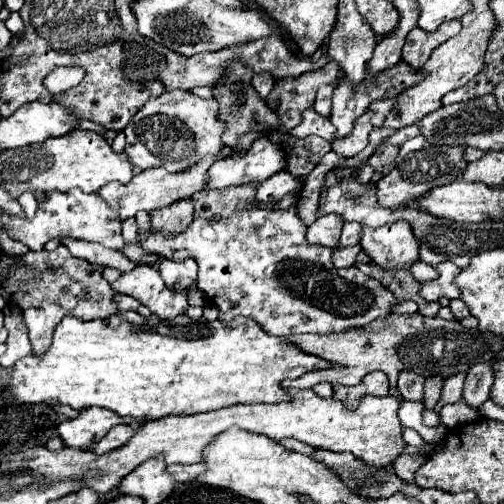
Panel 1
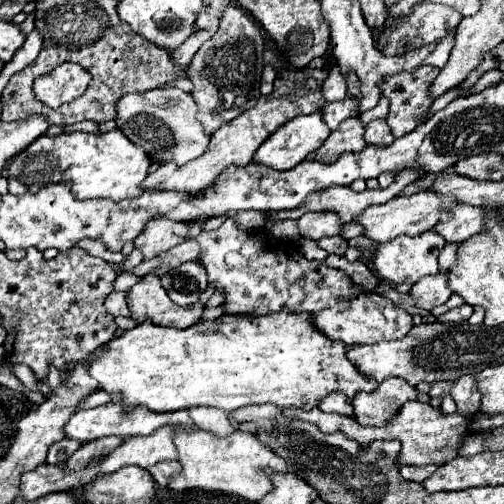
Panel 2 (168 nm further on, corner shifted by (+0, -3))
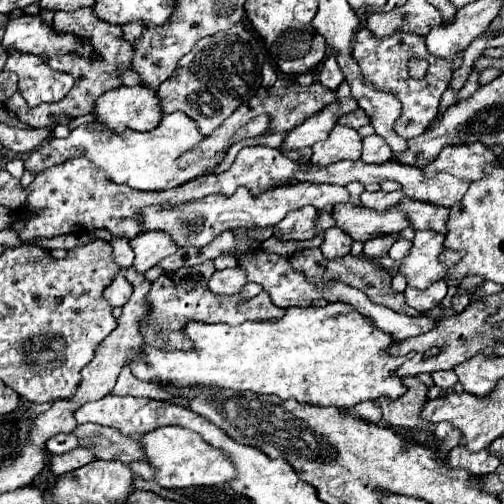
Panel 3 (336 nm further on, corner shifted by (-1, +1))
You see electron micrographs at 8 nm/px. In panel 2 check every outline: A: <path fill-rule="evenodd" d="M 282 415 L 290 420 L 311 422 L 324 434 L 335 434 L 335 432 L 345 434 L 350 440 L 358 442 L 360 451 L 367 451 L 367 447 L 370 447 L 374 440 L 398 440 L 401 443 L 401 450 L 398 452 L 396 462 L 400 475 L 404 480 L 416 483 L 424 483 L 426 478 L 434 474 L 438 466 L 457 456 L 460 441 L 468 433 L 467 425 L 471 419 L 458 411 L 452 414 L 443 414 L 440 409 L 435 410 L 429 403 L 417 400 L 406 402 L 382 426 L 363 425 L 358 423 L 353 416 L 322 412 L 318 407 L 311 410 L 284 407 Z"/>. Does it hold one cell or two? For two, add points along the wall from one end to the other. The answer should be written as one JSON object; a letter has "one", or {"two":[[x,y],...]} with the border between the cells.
{"A":{"two":[[399,467],[430,463],[436,467]]}}

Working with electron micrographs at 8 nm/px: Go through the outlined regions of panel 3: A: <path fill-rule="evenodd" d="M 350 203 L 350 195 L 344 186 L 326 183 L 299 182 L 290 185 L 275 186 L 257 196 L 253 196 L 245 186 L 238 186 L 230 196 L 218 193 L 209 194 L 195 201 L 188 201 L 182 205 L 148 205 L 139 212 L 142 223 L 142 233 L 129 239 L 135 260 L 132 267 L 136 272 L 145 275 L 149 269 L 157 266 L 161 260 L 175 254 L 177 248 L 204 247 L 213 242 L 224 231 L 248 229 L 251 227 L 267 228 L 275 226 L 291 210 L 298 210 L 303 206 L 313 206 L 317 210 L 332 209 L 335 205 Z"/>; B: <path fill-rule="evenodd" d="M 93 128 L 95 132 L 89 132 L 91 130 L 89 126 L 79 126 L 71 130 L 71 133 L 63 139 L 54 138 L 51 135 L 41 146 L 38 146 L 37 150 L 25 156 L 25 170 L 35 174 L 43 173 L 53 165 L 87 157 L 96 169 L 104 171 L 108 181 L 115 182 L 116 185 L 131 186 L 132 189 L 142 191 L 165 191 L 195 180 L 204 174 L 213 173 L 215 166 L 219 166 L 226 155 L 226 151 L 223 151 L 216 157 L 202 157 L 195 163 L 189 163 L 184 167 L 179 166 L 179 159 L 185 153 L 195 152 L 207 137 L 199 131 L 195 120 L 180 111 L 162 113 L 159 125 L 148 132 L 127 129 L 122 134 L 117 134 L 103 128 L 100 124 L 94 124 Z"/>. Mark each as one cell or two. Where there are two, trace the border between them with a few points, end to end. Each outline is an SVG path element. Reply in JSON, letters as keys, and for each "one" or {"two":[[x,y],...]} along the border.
{"A":{"two":[[142,233],[153,229],[165,231],[177,247]]},"B":"one"}

